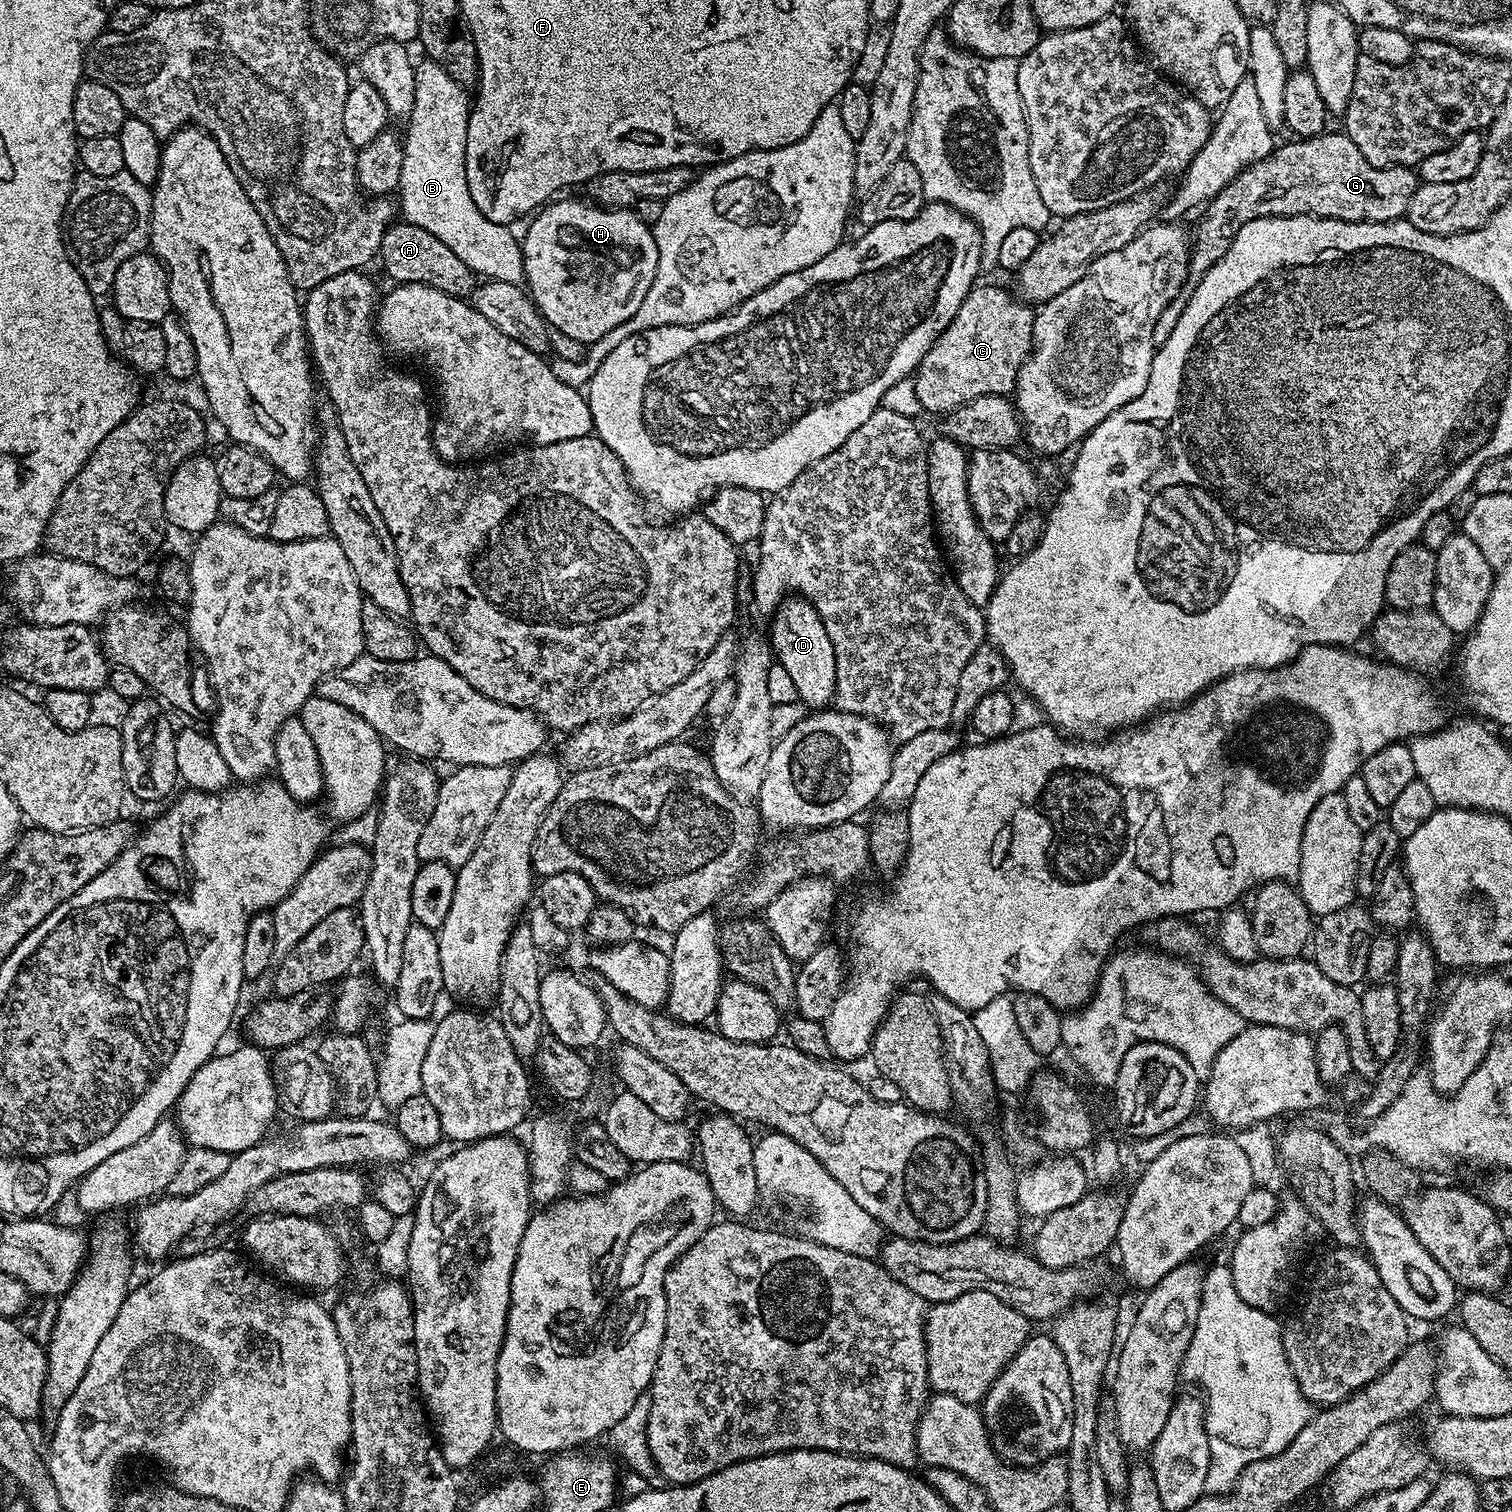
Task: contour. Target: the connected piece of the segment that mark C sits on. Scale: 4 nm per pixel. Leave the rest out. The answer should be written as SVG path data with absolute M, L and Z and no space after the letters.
M977 283L958 306L958 314L926 350L914 373L921 409L947 414L986 394L1008 396L1015 389L1020 368L1032 353L1033 309L1011 291Z

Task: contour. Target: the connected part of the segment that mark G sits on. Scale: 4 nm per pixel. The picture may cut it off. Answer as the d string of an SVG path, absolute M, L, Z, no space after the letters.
M1325 130L1320 136L1310 136L1307 138L1293 139L1293 144L1284 144L1277 147L1265 160L1255 160L1248 168L1244 168L1233 180L1226 185L1220 193L1212 200L1208 201L1206 207L1203 209L1202 215L1204 217L1200 220L1200 229L1194 232L1194 264L1200 267L1201 273L1209 272L1220 257L1224 255L1226 245L1231 241L1233 236L1238 234L1238 230L1246 222L1257 220L1263 216L1329 216L1335 220L1346 220L1348 222L1364 223L1365 220L1370 222L1386 222L1387 220L1398 220L1408 215L1408 207L1410 206L1410 198L1414 198L1418 187L1418 176L1411 167L1403 164L1396 164L1393 168L1379 168L1370 162L1366 162L1366 158L1362 158L1362 150L1358 150L1358 146L1354 146L1354 142L1343 131Z

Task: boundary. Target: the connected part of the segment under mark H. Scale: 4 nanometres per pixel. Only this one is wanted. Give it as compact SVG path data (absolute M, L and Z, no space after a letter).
M559 200L543 205L529 219L533 220L528 224L528 233L522 236L526 291L555 331L589 346L604 334L610 334L614 326L622 326L642 306L642 298L646 298L646 290L650 290L658 270L658 246L650 225L635 211L602 208L580 200Z

